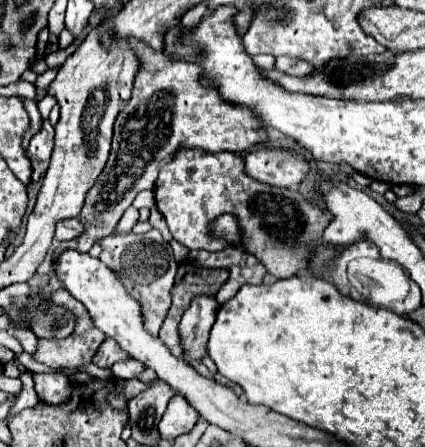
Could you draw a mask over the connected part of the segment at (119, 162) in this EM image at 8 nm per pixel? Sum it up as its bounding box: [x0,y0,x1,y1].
[53,36,267,254]

